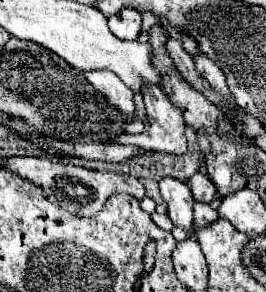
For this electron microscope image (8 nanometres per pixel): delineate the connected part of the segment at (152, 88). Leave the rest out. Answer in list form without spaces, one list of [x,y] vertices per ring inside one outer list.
[[[148,85],[144,91],[146,119],[148,125],[138,135],[122,135],[116,143],[132,143],[142,149],[162,151],[182,155],[186,153],[186,135],[184,135],[184,117],[164,91],[158,85]]]

